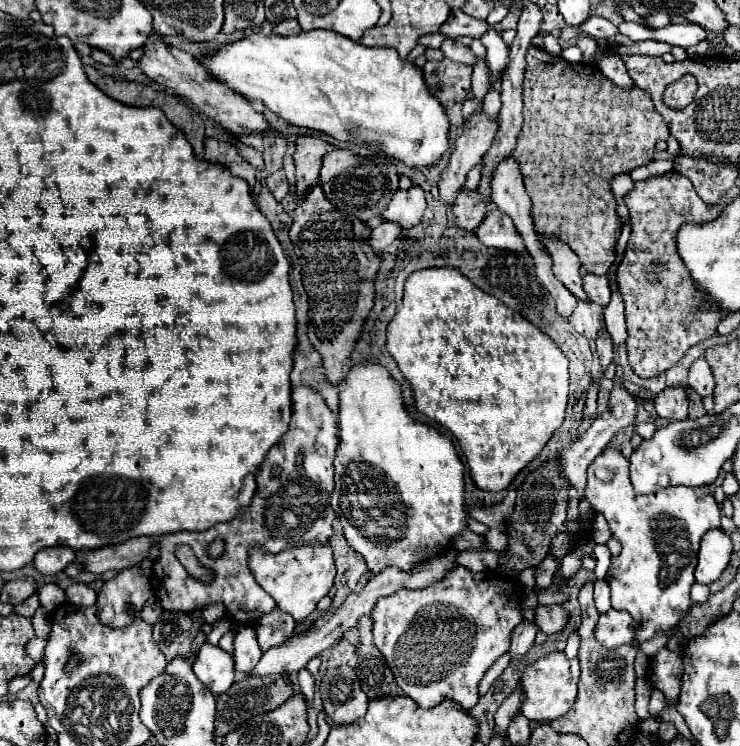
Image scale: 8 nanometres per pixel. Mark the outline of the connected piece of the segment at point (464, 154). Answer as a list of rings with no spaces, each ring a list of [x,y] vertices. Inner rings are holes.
[[[485,113],[471,115],[463,127],[463,133],[457,137],[455,151],[449,157],[449,165],[441,171],[439,177],[439,199],[447,205],[453,205],[459,191],[465,185],[467,173],[483,159],[491,141],[495,137],[497,123],[491,121]]]

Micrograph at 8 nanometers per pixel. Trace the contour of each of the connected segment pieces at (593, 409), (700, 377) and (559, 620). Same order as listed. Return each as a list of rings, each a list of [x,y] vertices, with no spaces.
[[[594,380],[591,382],[591,389],[587,395],[587,403],[585,403],[585,417],[595,417],[597,415],[597,393],[599,393],[599,385]]]
[[[699,357],[697,361],[693,361],[691,369],[689,369],[689,387],[695,389],[701,397],[707,397],[713,393],[713,387],[715,387],[715,379],[713,379],[713,373],[711,373],[711,367],[707,363],[705,357]]]
[[[539,605],[535,609],[535,623],[545,635],[553,635],[553,633],[557,633],[557,631],[561,631],[565,627],[567,611],[563,607],[559,607],[559,605],[553,605],[553,607]]]

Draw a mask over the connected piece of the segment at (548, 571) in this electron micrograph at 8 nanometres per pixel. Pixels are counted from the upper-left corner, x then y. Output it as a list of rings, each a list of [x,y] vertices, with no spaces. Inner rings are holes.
[[[547,555],[545,559],[543,559],[543,563],[537,567],[537,585],[541,585],[541,587],[547,587],[547,585],[551,585],[553,583],[553,577],[557,575],[557,569],[559,569],[559,563],[557,563],[559,559],[555,557],[555,555]]]

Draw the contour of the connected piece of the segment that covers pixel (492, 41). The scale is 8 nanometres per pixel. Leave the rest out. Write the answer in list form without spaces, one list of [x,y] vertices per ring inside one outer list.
[[[489,27],[479,39],[487,49],[485,61],[487,61],[487,67],[489,67],[491,89],[499,89],[499,83],[503,81],[505,69],[509,65],[509,45],[501,39],[501,33],[495,31],[493,27]]]

